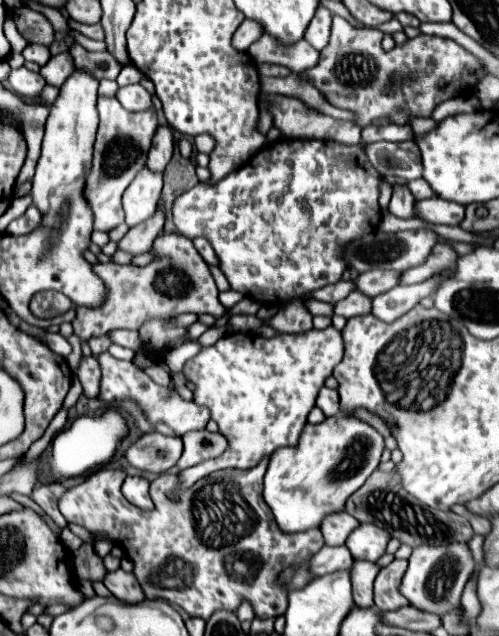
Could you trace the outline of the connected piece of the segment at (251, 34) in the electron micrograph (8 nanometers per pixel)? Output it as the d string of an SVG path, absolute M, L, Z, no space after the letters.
M244 20L244 22L240 24L240 28L238 28L238 30L234 32L234 36L232 36L232 46L234 46L236 50L240 50L240 52L246 52L248 46L250 46L252 42L256 42L260 36L262 36L260 26L258 26L258 24L252 24L252 20Z

